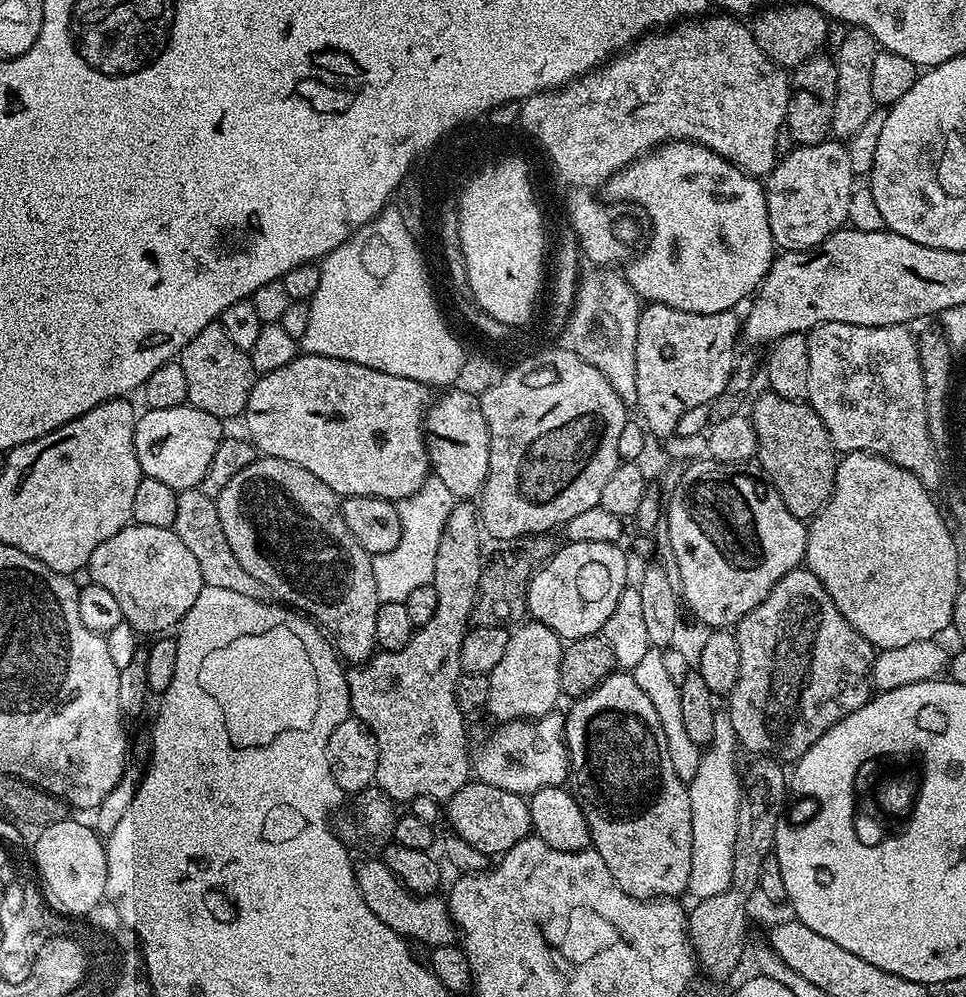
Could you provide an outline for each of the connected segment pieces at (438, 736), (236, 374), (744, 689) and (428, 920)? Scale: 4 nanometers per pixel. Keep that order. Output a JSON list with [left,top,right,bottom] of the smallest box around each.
[[347,502,482,802],[178,322,258,422],[726,566,874,762],[356,858,458,949]]

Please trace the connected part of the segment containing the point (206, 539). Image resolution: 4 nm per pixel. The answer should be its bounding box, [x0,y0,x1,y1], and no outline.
[172,488,265,599]

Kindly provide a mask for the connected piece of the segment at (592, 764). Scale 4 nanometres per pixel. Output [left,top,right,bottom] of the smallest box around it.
[564,670,692,898]

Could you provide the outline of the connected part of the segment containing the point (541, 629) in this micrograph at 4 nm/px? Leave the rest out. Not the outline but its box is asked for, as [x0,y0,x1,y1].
[486,619,566,722]

